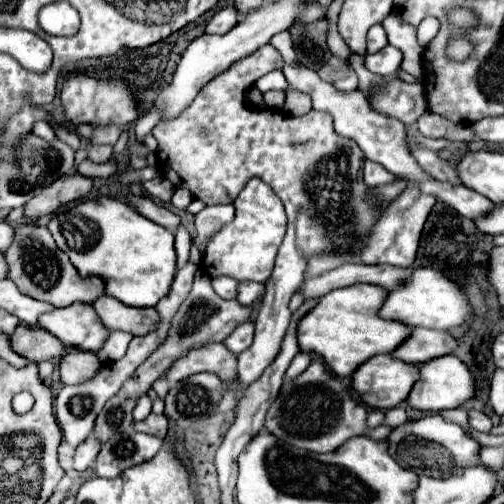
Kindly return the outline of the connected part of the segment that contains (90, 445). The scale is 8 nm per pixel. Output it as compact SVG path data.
M89 436L87 440L83 440L83 444L79 444L75 454L75 470L85 472L87 468L91 468L91 464L99 454L99 448L101 448L101 442L95 440L95 436Z

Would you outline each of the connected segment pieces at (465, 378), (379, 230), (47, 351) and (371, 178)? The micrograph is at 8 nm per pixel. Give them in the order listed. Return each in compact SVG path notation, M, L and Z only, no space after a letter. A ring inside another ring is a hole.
M453 354L437 356L435 360L427 360L427 364L419 366L419 380L415 382L415 388L411 388L411 396L407 396L405 404L423 412L439 412L447 408L457 408L465 400L473 398L475 386L473 376L467 370L467 366Z
M405 188L381 214L379 222L375 224L371 238L367 240L367 248L361 254L363 264L391 264L397 268L411 268L417 256L421 232L425 220L435 204L433 196L419 192L417 188Z
M17 326L17 330L11 336L11 348L29 358L31 362L39 362L41 356L45 358L61 358L65 354L63 342L59 342L53 334L47 330L41 330L37 326Z
M365 160L363 180L369 186L383 186L383 184L393 184L395 182L395 176L391 176L391 172L387 172L385 168L381 168L379 164Z

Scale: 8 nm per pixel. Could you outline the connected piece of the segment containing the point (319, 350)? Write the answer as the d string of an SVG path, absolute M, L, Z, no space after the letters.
M353 284L327 292L297 322L299 350L319 356L339 378L351 376L355 368L371 356L393 352L409 336L409 328L405 324L377 316L377 310L381 308L385 296L387 292L383 288L371 284Z

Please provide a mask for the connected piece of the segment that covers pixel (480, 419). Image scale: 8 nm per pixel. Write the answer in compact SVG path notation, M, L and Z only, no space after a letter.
M471 410L469 412L469 422L471 422L471 426L475 428L475 430L479 430L479 432L489 432L491 430L491 418L487 416L487 414L483 414L483 412L477 412L477 410Z

